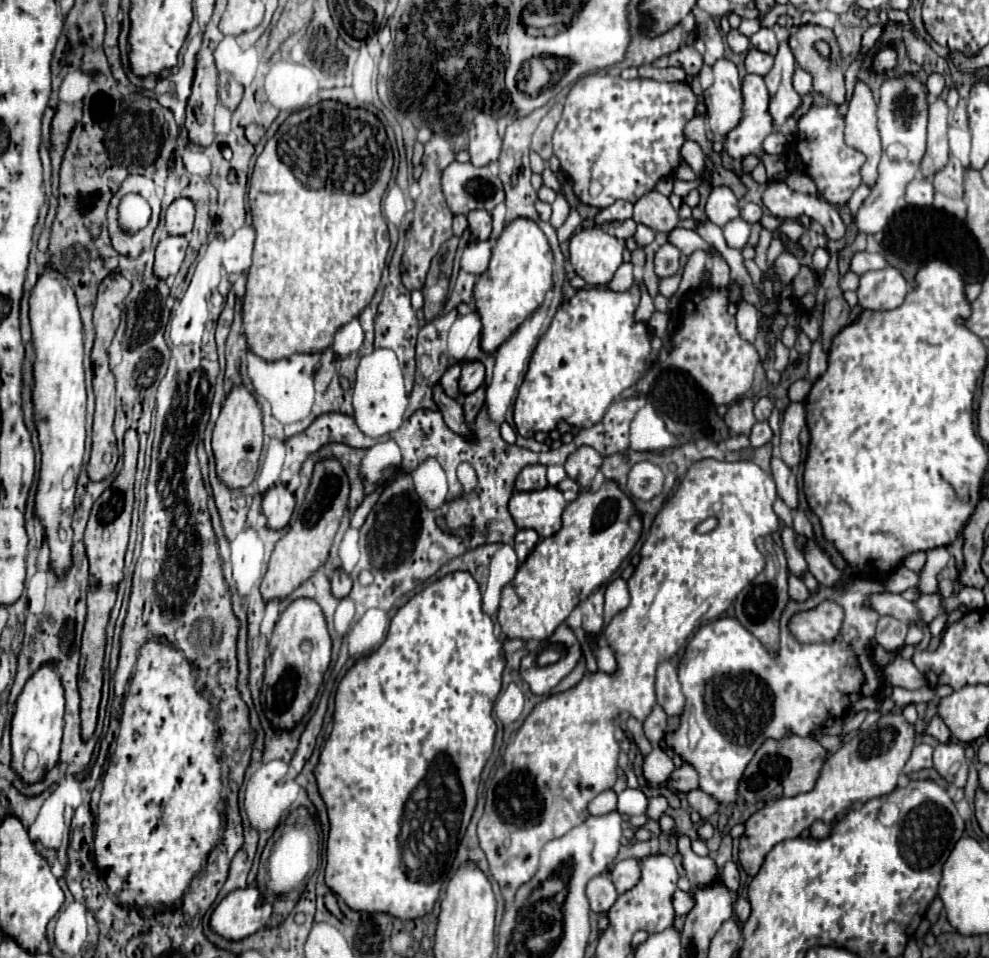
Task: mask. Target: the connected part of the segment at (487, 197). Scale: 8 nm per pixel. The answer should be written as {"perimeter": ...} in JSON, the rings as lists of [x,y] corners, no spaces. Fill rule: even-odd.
{"perimeter":[[[452,162],[442,174],[442,192],[454,214],[472,210],[494,210],[504,200],[504,186],[490,166],[476,168],[472,164]]]}

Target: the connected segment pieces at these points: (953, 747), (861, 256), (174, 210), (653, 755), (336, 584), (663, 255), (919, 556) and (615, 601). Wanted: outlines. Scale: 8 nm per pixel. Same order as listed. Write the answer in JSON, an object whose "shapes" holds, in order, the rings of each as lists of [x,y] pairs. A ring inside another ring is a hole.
{"shapes":[[[[958,742],[938,744],[934,748],[934,768],[948,784],[964,788],[968,778],[968,760],[964,756],[964,748]]],[[[858,252],[858,254],[854,254],[854,258],[850,262],[850,270],[858,276],[868,270],[880,270],[884,266],[886,266],[884,258],[880,254],[872,254],[872,252]]],[[[176,198],[166,212],[168,234],[188,234],[194,226],[196,208],[190,198]]],[[[656,746],[646,758],[644,758],[644,778],[648,784],[664,784],[674,772],[672,758]]],[[[336,568],[330,576],[330,582],[332,582],[332,594],[336,598],[344,598],[350,594],[350,588],[352,588],[352,578],[350,574],[346,574],[342,568]]],[[[666,242],[654,256],[654,272],[658,278],[672,276],[680,270],[680,250]]],[[[914,552],[914,554],[910,554],[910,556],[904,558],[904,566],[910,568],[910,570],[914,570],[914,572],[920,572],[922,566],[924,566],[924,562],[926,562],[926,552]]],[[[616,578],[612,580],[608,586],[606,586],[606,608],[604,608],[604,624],[608,624],[612,620],[612,616],[620,610],[624,610],[630,602],[630,596],[628,596],[628,586],[622,578]]]]}

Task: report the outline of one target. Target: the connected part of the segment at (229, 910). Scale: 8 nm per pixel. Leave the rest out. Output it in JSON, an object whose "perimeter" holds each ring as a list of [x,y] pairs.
{"perimeter":[[[256,886],[232,890],[212,912],[210,926],[224,938],[240,940],[268,924],[272,904],[268,904]]]}

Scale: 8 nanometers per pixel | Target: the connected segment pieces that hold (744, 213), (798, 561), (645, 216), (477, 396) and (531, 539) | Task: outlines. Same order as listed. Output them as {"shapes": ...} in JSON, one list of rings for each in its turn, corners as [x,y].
{"shapes":[[[[746,202],[746,204],[742,206],[742,210],[740,210],[740,216],[742,216],[746,222],[756,224],[756,222],[760,222],[760,218],[762,218],[762,208],[760,208],[758,204]]],[[[784,528],[782,530],[782,540],[784,540],[784,550],[786,550],[786,560],[788,560],[790,574],[794,574],[796,578],[802,578],[808,572],[808,564],[806,564],[804,554],[794,544],[794,530]]],[[[656,190],[644,194],[634,204],[632,218],[636,224],[644,224],[644,226],[652,228],[654,232],[670,232],[680,224],[680,218],[678,218],[676,210],[672,208],[670,200]]],[[[482,384],[476,392],[472,392],[472,394],[468,394],[468,396],[464,396],[464,414],[466,414],[466,422],[470,422],[470,424],[474,424],[474,420],[476,420],[476,416],[478,416],[478,412],[482,410],[482,406],[484,406],[484,398],[486,398],[486,384]]],[[[520,530],[520,532],[516,534],[514,548],[516,548],[516,554],[518,554],[518,560],[520,560],[520,562],[524,562],[524,560],[532,554],[532,550],[534,550],[536,544],[538,544],[538,540],[540,540],[540,536],[538,536],[534,530]]]]}

